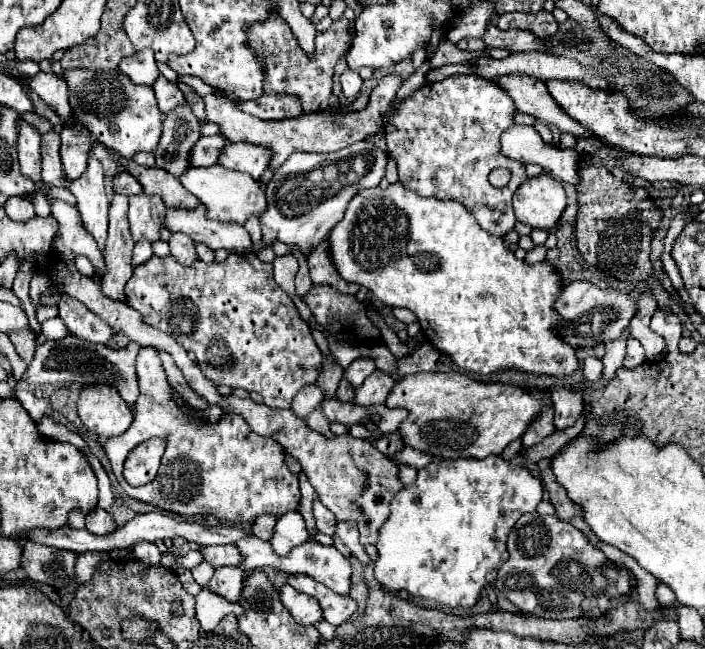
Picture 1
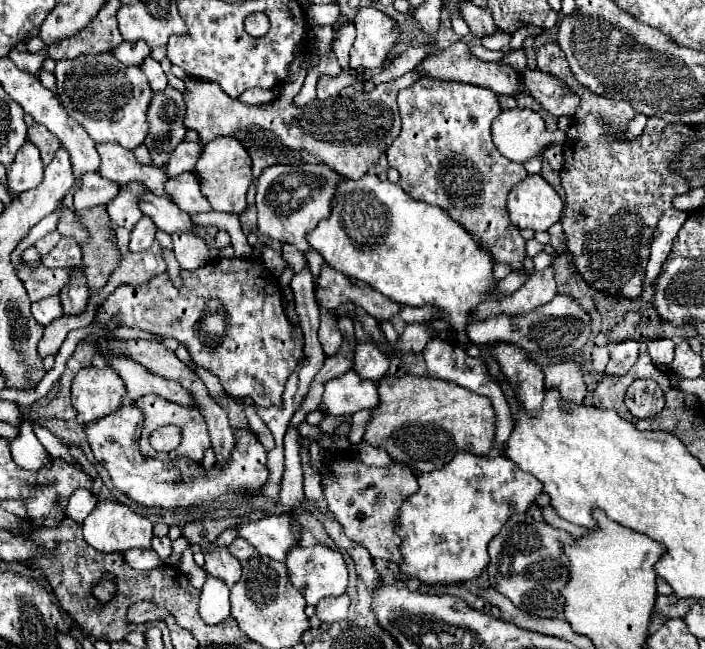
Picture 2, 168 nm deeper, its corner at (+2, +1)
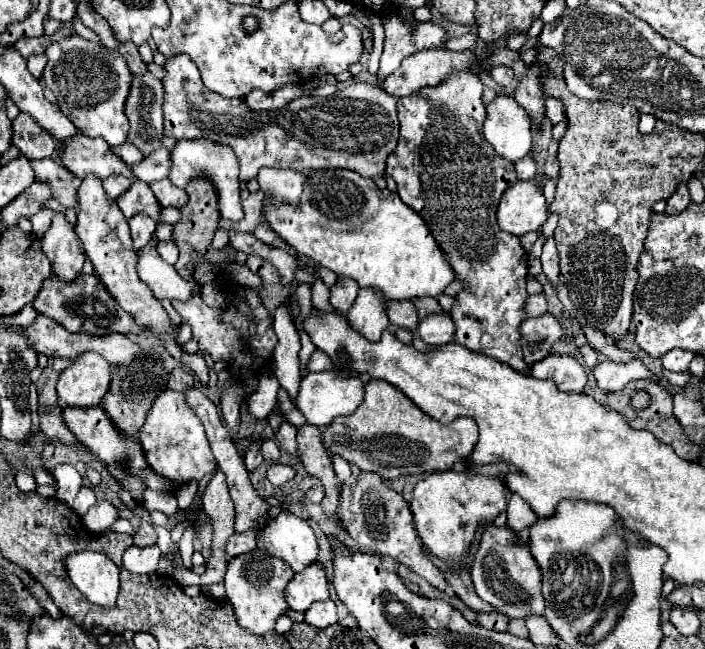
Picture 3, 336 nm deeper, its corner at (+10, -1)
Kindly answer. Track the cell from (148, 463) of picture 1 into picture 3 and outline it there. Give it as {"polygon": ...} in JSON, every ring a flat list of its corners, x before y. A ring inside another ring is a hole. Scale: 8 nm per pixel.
{"polygon":[[166,390,156,398,156,402,148,412,146,424,142,426,140,440,150,468,156,470,166,480,170,480,174,490,188,484,190,480,200,482,206,474,212,472,212,468,216,468,204,426,190,408,190,404,186,402,184,394,180,392]]}

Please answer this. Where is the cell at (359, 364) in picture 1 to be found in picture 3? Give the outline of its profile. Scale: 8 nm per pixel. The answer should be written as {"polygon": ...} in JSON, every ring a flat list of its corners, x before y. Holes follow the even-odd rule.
{"polygon":[[430,314,420,320,418,334,428,346,440,346,454,340,454,322,448,314]]}

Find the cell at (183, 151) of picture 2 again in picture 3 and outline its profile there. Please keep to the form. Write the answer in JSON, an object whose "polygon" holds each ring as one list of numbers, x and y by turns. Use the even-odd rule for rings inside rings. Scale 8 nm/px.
{"polygon":[[158,148,156,152,152,152,152,156,146,156,142,162,132,166,132,174,146,184,164,180,168,172,170,172,170,150,166,148]]}

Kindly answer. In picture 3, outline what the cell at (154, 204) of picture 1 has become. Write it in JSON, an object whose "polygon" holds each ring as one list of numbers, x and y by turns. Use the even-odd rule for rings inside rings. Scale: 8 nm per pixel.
{"polygon":[[108,176,108,180,104,180,102,184,104,184,104,190,108,192,108,196,110,196,112,200,116,200,122,192,126,192,126,190,130,188,132,180,128,180,128,178,124,178,124,176]]}

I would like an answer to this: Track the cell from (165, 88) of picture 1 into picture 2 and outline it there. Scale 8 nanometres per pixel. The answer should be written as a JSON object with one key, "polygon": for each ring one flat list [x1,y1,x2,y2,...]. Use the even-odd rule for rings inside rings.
{"polygon":[[148,56,148,58,144,60,144,64,142,64,142,72,146,74,146,78,148,78,148,82,150,82,150,88,152,88,154,92,160,92,160,90,164,90,164,88,168,86,166,74,164,74,162,66,160,66,154,58]]}

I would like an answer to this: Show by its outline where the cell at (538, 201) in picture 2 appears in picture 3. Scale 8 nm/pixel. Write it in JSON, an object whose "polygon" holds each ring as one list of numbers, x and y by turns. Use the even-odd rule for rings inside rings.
{"polygon":[[516,182,502,194,496,216,500,230,522,236,546,222,546,200,534,182]]}

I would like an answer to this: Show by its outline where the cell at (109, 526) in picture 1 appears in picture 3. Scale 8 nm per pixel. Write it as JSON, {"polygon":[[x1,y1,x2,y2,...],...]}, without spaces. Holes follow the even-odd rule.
{"polygon":[[96,502,84,516,84,526,94,534,108,534,112,532,112,524,118,520,116,508,110,502]]}

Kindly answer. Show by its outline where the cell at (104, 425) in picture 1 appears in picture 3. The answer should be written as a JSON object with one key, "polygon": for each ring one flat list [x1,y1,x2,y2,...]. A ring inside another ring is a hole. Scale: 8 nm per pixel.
{"polygon":[[84,352,58,378,58,398,66,406,92,408,100,406,110,386,110,364,96,352]]}

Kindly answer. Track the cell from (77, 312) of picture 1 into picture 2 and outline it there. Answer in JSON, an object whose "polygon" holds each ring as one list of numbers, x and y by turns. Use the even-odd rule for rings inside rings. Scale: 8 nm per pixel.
{"polygon":[[76,268,72,274,72,282,68,286,64,286,64,290,60,290,60,302,62,302,62,310,64,314,82,314,88,306,88,286,86,286,86,278,82,274,82,268]]}

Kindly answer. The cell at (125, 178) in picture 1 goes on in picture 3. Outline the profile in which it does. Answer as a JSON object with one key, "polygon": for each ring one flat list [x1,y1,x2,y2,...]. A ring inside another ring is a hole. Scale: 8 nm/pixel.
{"polygon":[[52,158,44,160,30,160,30,166,36,172,36,182,44,182,52,188,52,196,64,206,64,208,76,208,78,200,78,186,80,178,70,174,62,164,56,164]]}

